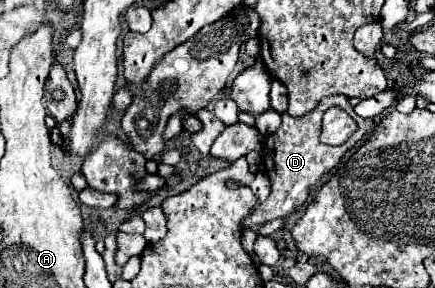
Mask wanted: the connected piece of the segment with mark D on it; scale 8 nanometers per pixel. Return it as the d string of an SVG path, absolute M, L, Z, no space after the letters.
M338 94L338 96L330 96L330 98L324 98L322 104L318 104L318 110L312 110L310 114L302 116L302 118L294 118L290 114L282 114L282 124L276 132L268 134L266 140L264 140L264 148L262 148L262 160L264 160L264 166L266 166L266 174L270 178L270 184L272 184L272 192L268 196L266 202L260 202L256 206L256 210L246 218L242 220L242 228L258 228L266 222L274 220L274 218L286 218L288 214L294 212L294 208L300 208L308 194L310 194L310 188L320 182L324 178L326 172L330 172L334 166L340 164L342 156L354 148L358 142L364 140L364 136L374 130L374 118L362 118L362 116L356 116L354 120L358 122L358 132L342 146L334 148L334 146L326 146L326 144L320 144L320 130L322 130L322 114L330 108L330 106L342 106L344 110L350 110L354 108L350 104L350 98Z

